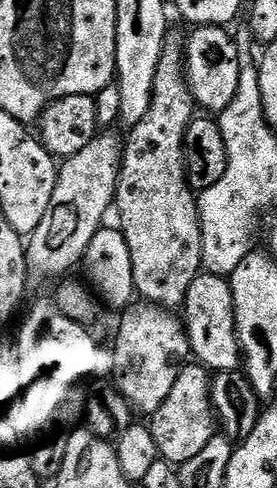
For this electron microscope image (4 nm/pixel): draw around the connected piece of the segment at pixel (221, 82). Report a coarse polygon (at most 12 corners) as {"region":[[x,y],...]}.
{"region":[[202,25],[182,45],[182,76],[201,110],[235,97],[239,56],[227,28]]}

